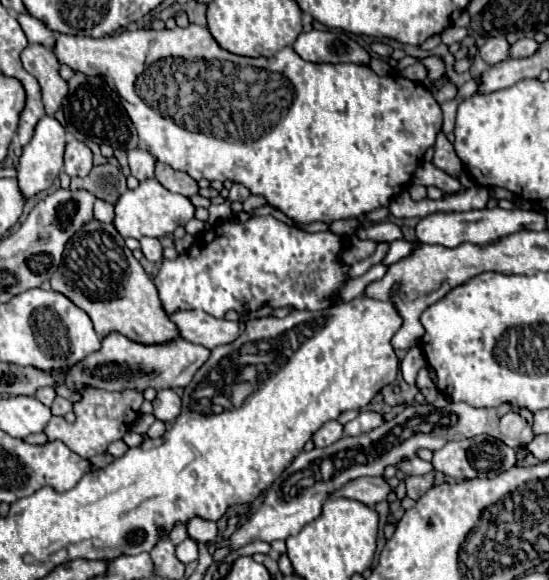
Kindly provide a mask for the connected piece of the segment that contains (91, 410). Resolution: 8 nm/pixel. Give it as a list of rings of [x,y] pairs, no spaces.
[[[83,386],[77,390],[77,394],[81,396],[81,400],[73,402],[73,412],[75,412],[77,420],[73,424],[69,424],[69,422],[65,422],[65,418],[53,416],[45,428],[45,434],[47,434],[47,440],[51,440],[51,442],[61,440],[65,446],[69,446],[75,454],[79,454],[83,458],[93,458],[97,454],[103,454],[111,442],[119,440],[131,428],[131,422],[137,420],[139,408],[143,404],[143,394],[139,390],[129,390],[129,388],[125,388],[121,392],[109,392],[109,390],[101,390],[101,388]]]

